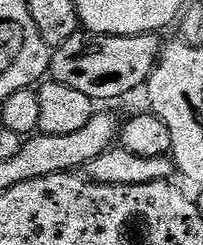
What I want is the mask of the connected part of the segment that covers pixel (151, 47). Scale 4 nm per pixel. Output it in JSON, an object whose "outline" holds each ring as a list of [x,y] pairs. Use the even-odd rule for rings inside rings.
{"outline":[[[83,31],[53,49],[49,75],[53,83],[72,86],[96,102],[109,102],[149,81],[164,47],[158,39],[153,32],[139,36],[99,36]]]}

